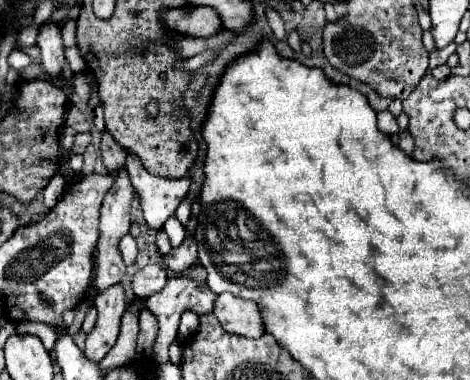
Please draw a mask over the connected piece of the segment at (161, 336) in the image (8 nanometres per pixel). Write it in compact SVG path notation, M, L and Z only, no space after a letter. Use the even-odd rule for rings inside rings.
M176 276L176 278L170 278L160 292L156 292L156 294L152 294L152 296L148 296L144 300L142 308L150 310L156 316L156 320L158 320L158 336L156 336L156 340L152 344L152 348L154 348L152 356L154 356L156 362L168 362L168 346L176 340L178 322L180 322L182 312L186 312L186 310L192 310L196 314L212 312L216 298L218 298L218 294L214 294L208 288L206 282L196 282L196 280L190 280L186 276Z

